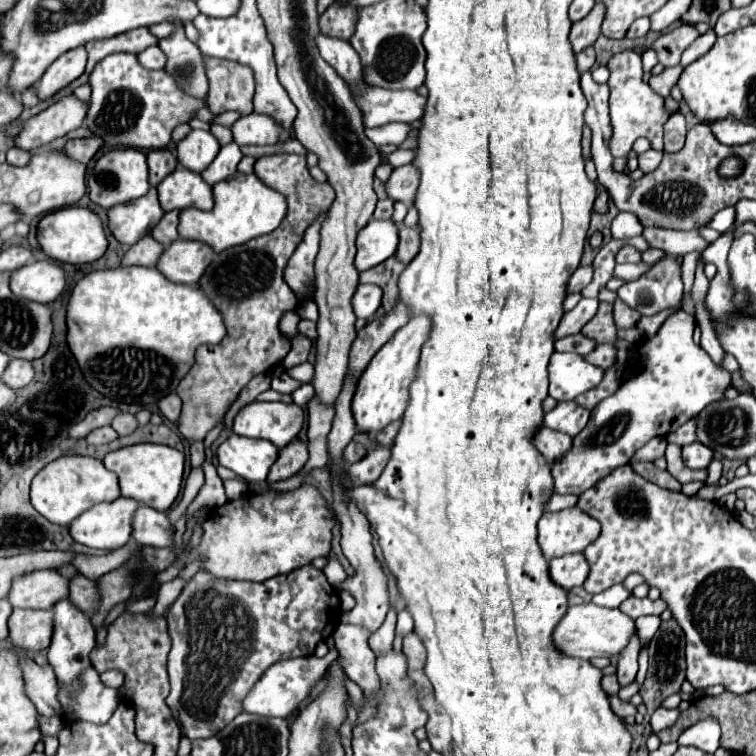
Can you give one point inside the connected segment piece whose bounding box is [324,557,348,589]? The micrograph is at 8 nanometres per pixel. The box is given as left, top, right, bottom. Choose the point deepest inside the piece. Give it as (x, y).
(336, 576)

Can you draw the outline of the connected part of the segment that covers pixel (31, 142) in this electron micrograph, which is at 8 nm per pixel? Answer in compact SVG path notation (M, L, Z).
M66 95L60 101L46 107L42 113L30 117L24 131L16 137L16 147L30 151L56 137L64 137L78 129L88 113L88 103L80 101L76 95Z

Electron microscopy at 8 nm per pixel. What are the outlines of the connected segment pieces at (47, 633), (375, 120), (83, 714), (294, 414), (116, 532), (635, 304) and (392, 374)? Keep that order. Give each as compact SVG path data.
M16 607L8 621L10 639L24 651L42 651L50 645L54 633L52 611L34 611Z
M366 85L360 91L358 107L366 127L380 127L386 123L412 123L424 115L426 97L416 91L386 91Z
M90 667L84 673L84 689L80 693L76 693L74 697L70 697L66 691L58 693L58 699L62 703L62 717L68 713L68 709L72 707L72 711L82 719L82 721L90 721L90 723L106 723L112 713L116 711L116 707L120 705L118 701L118 691L106 687L100 681L100 675L96 673L94 667Z
M248 403L234 417L234 433L258 437L274 443L278 449L296 439L302 429L304 413L296 403Z
M118 497L110 503L98 503L76 517L68 527L74 541L92 547L114 551L130 541L132 515L138 503L128 497Z
M664 257L638 281L622 285L618 297L642 315L656 315L676 307L682 301L682 277L680 267L676 267L676 257Z
M418 315L416 319L410 319L372 357L372 361L368 363L368 367L358 379L356 393L352 399L352 413L354 413L356 427L360 431L378 433L390 421L402 417L410 401L410 391L408 391L410 383L416 379L420 349L428 339L430 327L432 327L432 319L428 319L428 315Z

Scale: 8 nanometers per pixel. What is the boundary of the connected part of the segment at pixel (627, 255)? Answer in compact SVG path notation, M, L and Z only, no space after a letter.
M624 245L616 253L616 263L638 263L640 261L640 251L634 249L632 245Z

